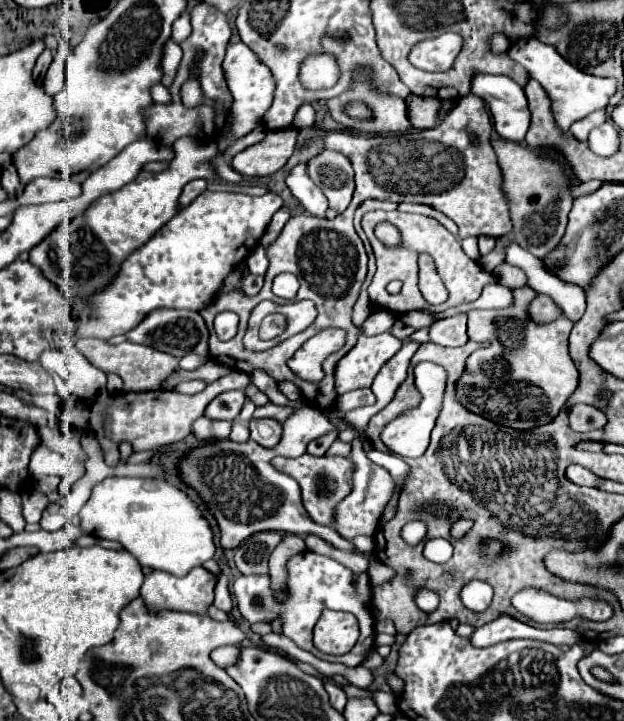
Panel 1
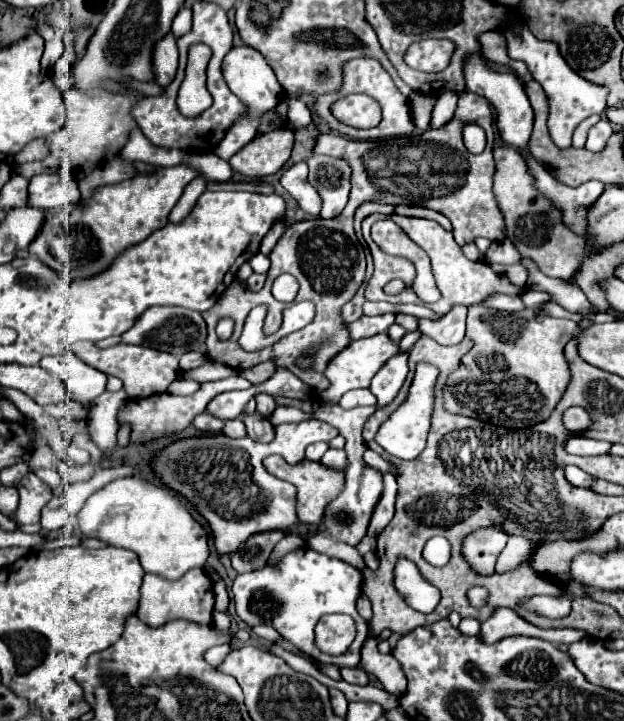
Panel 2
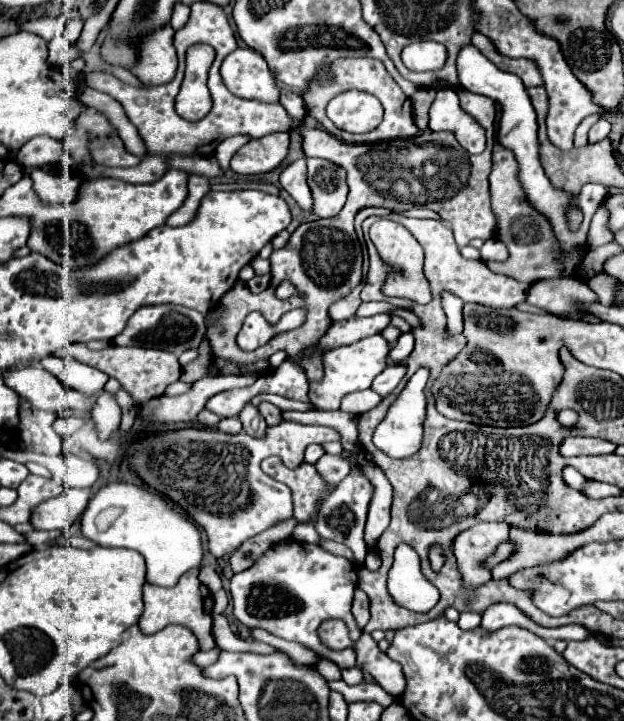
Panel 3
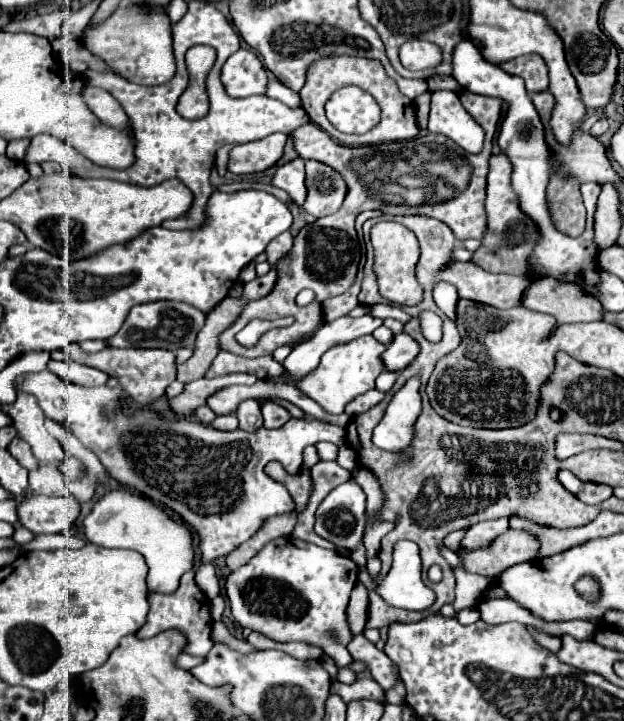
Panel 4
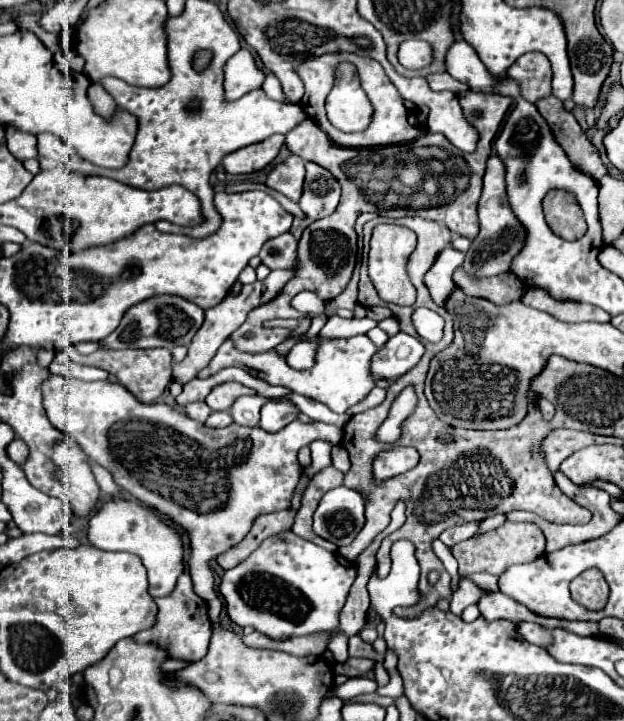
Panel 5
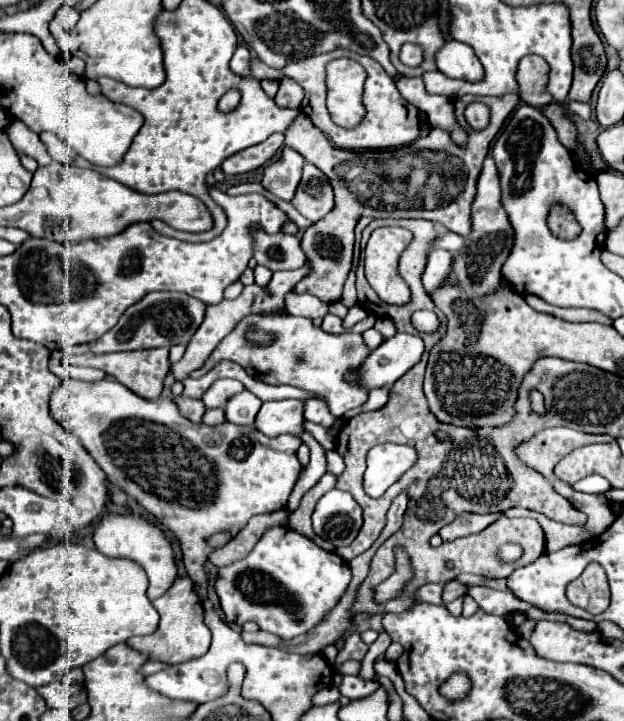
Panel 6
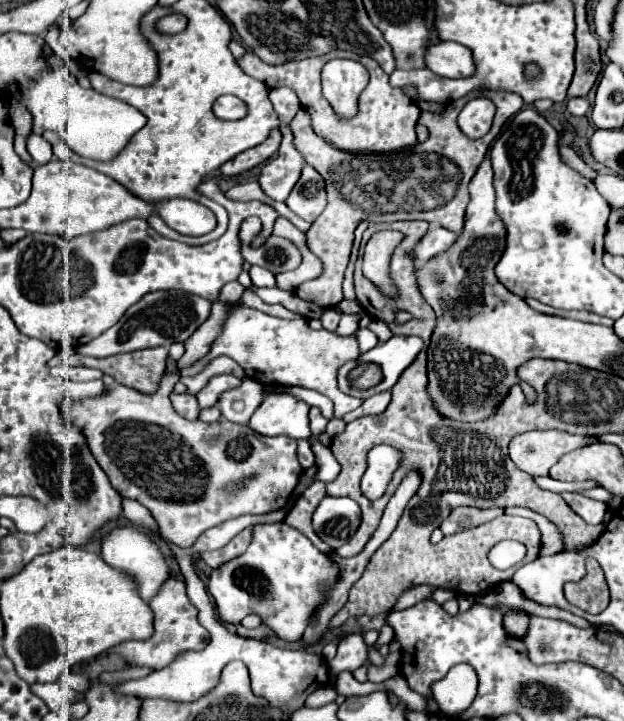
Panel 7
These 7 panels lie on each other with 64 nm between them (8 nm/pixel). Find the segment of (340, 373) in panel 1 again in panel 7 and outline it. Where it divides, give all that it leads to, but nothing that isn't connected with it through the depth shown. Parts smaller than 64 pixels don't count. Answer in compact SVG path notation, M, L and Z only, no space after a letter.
M250 308L230 310L224 332L212 344L210 352L202 360L198 360L194 366L184 368L182 376L200 374L206 368L206 364L214 360L216 356L228 356L236 360L246 370L248 378L260 384L302 386L302 388L310 388L310 390L318 390L320 394L326 394L334 402L334 418L342 418L346 412L358 408L364 402L360 398L340 392L338 380L336 380L340 366L350 360L358 360L360 356L356 334L338 336L324 328L312 330L306 318L282 320L282 318L274 318L260 310L250 310Z

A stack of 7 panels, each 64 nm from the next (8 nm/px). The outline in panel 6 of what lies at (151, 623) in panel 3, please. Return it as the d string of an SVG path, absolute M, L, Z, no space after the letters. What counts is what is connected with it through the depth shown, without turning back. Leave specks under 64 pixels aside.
M188 576L176 578L172 588L164 596L154 600L154 606L160 614L158 630L152 636L132 638L132 640L128 640L128 644L132 644L136 650L148 652L152 660L160 660L166 664L180 664L180 662L194 660L200 654L204 654L204 650L208 650L208 646L210 646L210 630L204 624L204 608L200 604L200 600L196 598L192 586L194 586L194 582Z

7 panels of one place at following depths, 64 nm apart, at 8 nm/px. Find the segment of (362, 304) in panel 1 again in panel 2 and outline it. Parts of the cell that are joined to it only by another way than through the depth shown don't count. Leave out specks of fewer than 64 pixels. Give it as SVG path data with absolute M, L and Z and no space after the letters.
M360 288L358 294L348 304L344 304L342 316L344 316L346 322L354 322L354 320L358 320L362 316L362 304L364 304L364 300L366 300L364 298L364 288Z

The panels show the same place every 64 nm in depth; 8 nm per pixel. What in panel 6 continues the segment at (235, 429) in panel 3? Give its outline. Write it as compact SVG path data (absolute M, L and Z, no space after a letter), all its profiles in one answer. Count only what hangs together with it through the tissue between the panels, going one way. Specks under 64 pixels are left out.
M222 408L208 410L208 412L204 414L204 420L202 420L202 422L204 422L204 424L208 424L208 426L216 426L216 424L222 424L222 422L226 422L224 410L222 410Z

